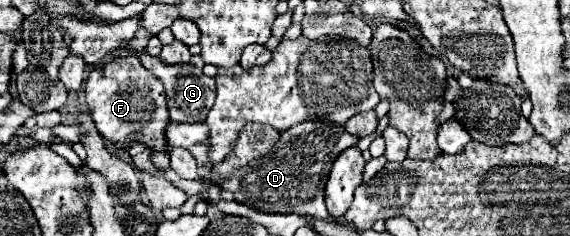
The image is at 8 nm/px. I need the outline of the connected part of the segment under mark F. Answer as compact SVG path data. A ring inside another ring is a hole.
M114 57L112 61L94 67L86 79L84 93L96 129L116 149L128 149L132 143L142 143L152 151L170 151L170 147L166 147L170 115L166 111L162 81L150 75L138 57Z

